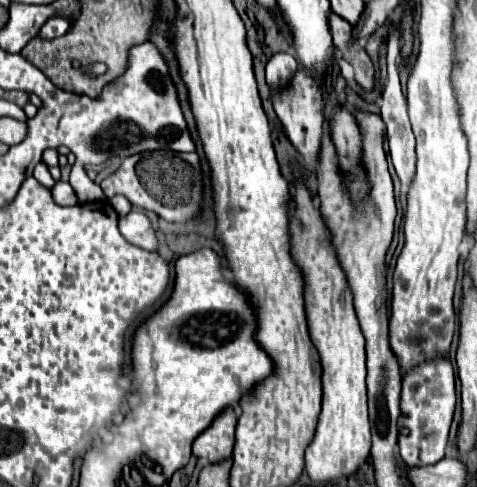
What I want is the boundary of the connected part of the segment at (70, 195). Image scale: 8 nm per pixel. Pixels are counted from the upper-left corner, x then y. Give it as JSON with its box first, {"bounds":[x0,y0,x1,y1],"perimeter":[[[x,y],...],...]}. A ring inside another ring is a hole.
{"bounds":[51,180,77,206],"perimeter":[[[59,180],[59,182],[51,188],[51,196],[53,196],[53,200],[55,200],[59,206],[73,206],[73,204],[77,204],[77,196],[75,196],[71,184],[69,184],[69,182],[63,182],[63,180]]]}

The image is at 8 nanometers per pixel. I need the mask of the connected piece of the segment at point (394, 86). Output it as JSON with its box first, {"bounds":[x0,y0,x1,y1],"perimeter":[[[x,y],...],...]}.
{"bounds":[381,30,415,184],"perimeter":[[[391,30],[391,38],[387,42],[387,68],[389,68],[389,80],[385,84],[383,90],[383,98],[381,98],[381,118],[387,126],[387,136],[389,136],[389,150],[391,150],[391,160],[393,166],[397,170],[397,176],[401,180],[401,184],[409,184],[409,180],[413,178],[413,168],[415,168],[415,136],[411,132],[411,122],[409,122],[409,114],[407,114],[407,98],[401,92],[401,84],[399,84],[399,72],[397,72],[397,60],[399,60],[399,36],[397,30]]]}

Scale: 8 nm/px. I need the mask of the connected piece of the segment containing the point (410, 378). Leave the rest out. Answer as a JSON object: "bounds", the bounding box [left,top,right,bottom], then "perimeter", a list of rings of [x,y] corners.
{"bounds":[399,358,455,468],"perimeter":[[[449,358],[419,364],[411,374],[403,376],[401,418],[399,418],[399,454],[411,468],[437,464],[447,446],[449,426],[455,410],[455,374]]]}

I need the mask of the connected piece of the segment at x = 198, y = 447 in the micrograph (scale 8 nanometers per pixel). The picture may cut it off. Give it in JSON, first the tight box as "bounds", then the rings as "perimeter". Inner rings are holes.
{"bounds":[193,408,237,464],"perimeter":[[[229,408],[229,412],[223,412],[213,426],[207,428],[195,442],[193,442],[193,456],[205,458],[209,464],[223,462],[233,456],[235,448],[235,426],[237,426],[237,414]]]}

